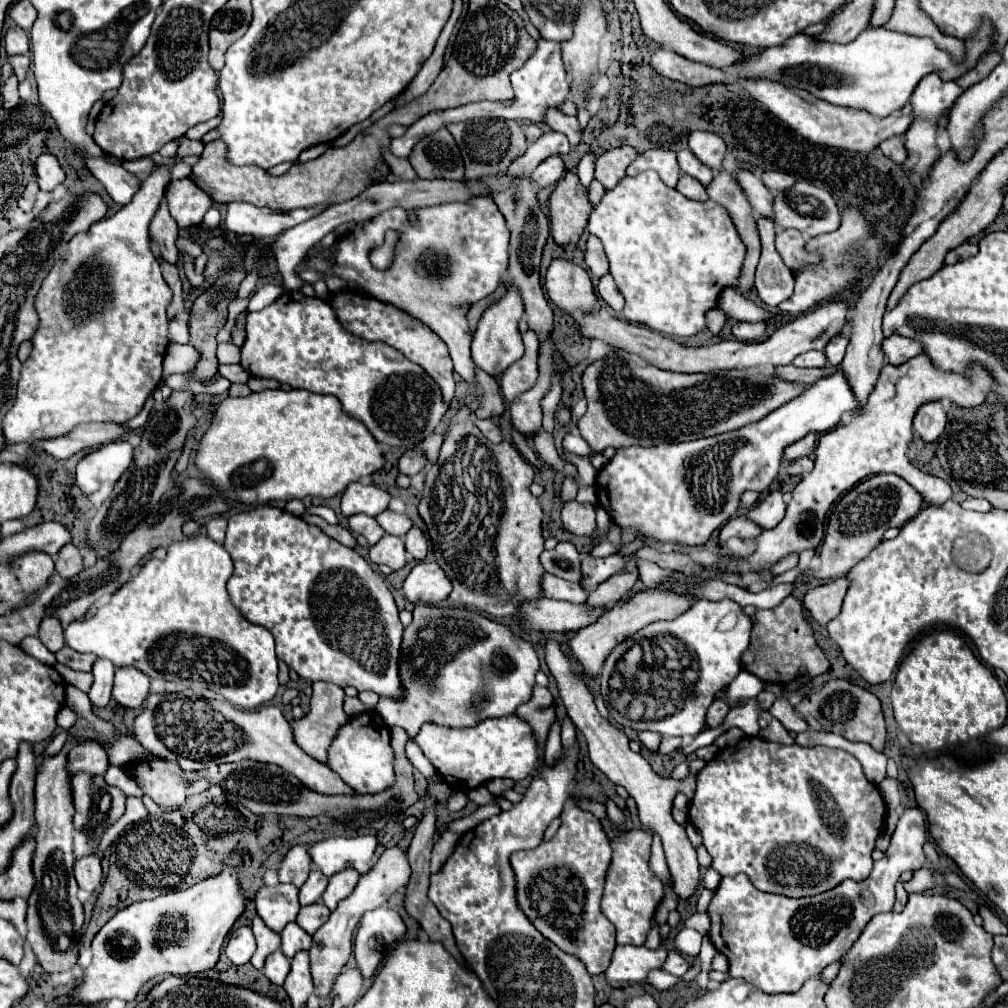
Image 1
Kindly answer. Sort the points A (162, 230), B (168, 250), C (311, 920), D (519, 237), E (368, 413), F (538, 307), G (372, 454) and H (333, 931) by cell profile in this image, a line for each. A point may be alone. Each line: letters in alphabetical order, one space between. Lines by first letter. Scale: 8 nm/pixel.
A B
C
D F
E
G
H

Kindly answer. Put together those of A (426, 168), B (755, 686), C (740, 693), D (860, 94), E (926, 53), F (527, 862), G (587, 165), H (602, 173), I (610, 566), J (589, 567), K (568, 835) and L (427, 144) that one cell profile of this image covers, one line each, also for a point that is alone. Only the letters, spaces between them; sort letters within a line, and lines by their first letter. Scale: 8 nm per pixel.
A L
B C
D E
F K
G
H
I J

